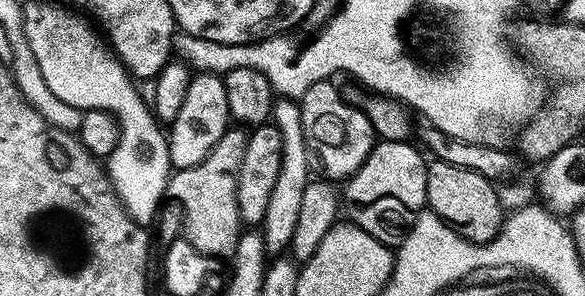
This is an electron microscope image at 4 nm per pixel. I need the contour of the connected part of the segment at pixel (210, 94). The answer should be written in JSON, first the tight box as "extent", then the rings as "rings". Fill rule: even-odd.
{"extent":[168,73,231,168],"rings":[[[209,73],[195,74],[188,85],[188,94],[184,96],[184,106],[181,107],[180,113],[176,113],[174,122],[168,127],[171,168],[196,166],[204,161],[213,147],[221,141],[222,135],[231,123],[222,76]]]}

